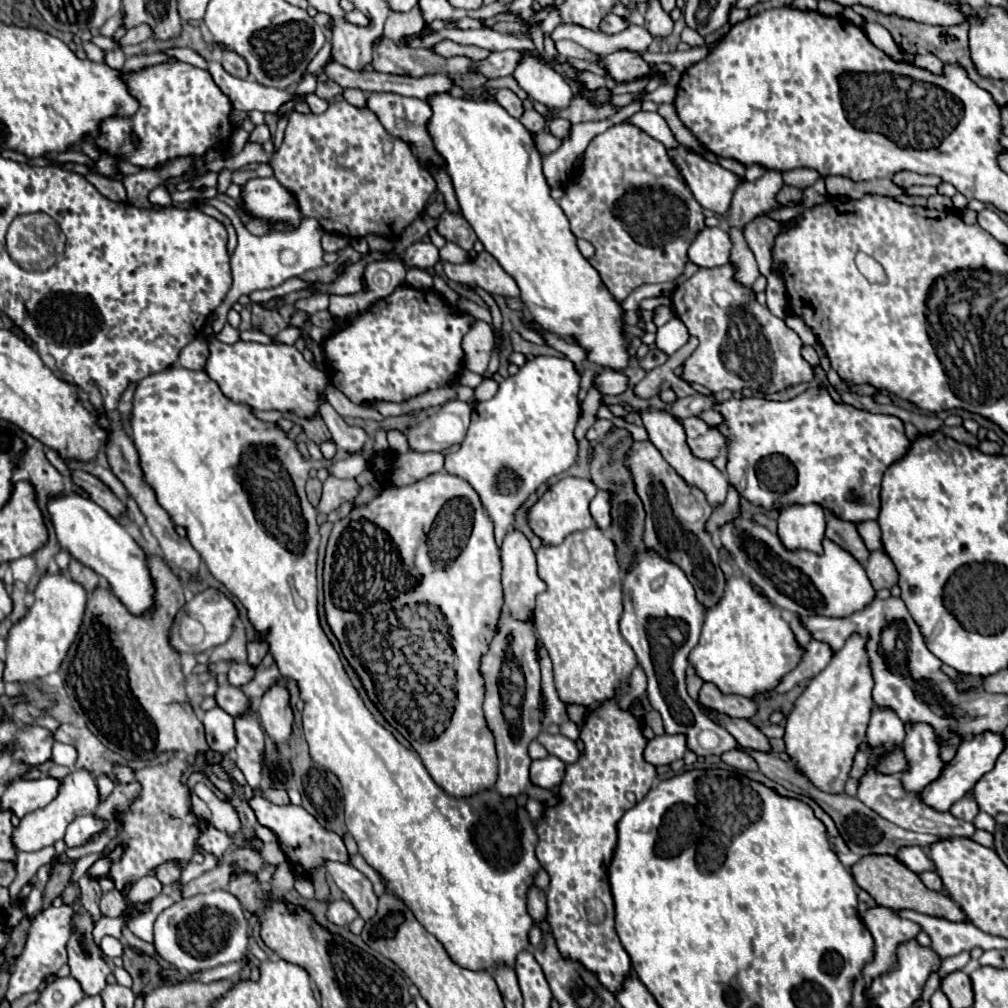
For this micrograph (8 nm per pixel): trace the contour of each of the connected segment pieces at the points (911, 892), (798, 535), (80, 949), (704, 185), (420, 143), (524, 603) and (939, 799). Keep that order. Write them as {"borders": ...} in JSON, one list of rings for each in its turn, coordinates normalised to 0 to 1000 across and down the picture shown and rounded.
{"borders":[[[[857,848],[857,850],[853,850],[853,854],[849,858],[843,860],[843,864],[845,864],[849,876],[857,884],[861,884],[871,898],[885,900],[885,902],[907,902],[907,904],[913,904],[919,908],[938,910],[942,914],[958,912],[956,906],[952,904],[952,900],[948,900],[948,896],[944,896],[944,892],[938,886],[921,882],[909,866],[905,866],[895,854],[891,854],[885,848]]],[[[786,501],[774,507],[772,513],[772,533],[782,547],[806,547],[815,549],[815,537],[819,527],[819,511],[815,503]]],[[[81,902],[71,912],[73,926],[67,934],[69,967],[79,975],[83,987],[97,987],[105,979],[109,959],[99,949],[99,941],[91,934],[91,910]]],[[[673,146],[663,150],[663,154],[675,168],[685,189],[696,205],[708,209],[710,213],[720,213],[724,209],[726,193],[736,182],[736,176],[714,166],[712,162],[696,158],[683,146]]],[[[367,92],[365,94],[365,106],[373,112],[375,120],[379,122],[379,126],[399,138],[403,144],[407,144],[411,156],[415,158],[415,162],[421,166],[421,168],[427,168],[427,166],[437,166],[440,168],[442,166],[442,160],[440,156],[433,150],[431,142],[429,142],[429,136],[425,132],[425,120],[429,116],[429,106],[419,100],[419,98],[409,98],[409,96],[399,96],[399,94],[389,94],[389,92]]],[[[506,527],[496,545],[496,555],[498,555],[500,596],[502,596],[506,610],[514,616],[528,616],[530,614],[530,594],[542,582],[540,582],[540,576],[532,568],[532,551],[530,551],[524,535],[516,527]]],[[[976,727],[976,729],[970,729],[962,735],[954,735],[948,743],[948,749],[944,755],[940,755],[933,767],[933,771],[929,775],[925,775],[923,779],[919,779],[915,785],[913,785],[913,793],[915,797],[919,797],[921,801],[929,803],[929,805],[940,805],[950,793],[954,793],[966,779],[968,775],[984,765],[992,745],[996,743],[996,735],[994,735],[994,729],[986,729],[986,727]]]]}

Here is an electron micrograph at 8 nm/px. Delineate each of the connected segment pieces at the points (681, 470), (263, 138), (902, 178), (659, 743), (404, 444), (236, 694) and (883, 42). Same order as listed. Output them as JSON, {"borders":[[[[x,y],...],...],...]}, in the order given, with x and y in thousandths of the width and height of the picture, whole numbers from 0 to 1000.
{"borders":[[[[639,406],[637,408],[637,418],[639,418],[639,424],[645,432],[645,438],[649,439],[649,443],[659,451],[659,455],[671,465],[671,469],[685,481],[685,483],[690,483],[694,485],[702,499],[704,501],[716,501],[718,495],[720,495],[720,487],[722,487],[722,473],[718,469],[714,469],[704,457],[696,457],[696,455],[690,455],[687,451],[687,447],[683,447],[683,441],[681,441],[681,432],[679,432],[679,426],[675,422],[675,418],[661,410],[661,408],[653,408],[653,406]]],[[[254,124],[252,130],[246,134],[246,140],[252,140],[252,142],[264,142],[268,138],[268,130],[264,124]]],[[[893,170],[885,176],[885,180],[891,186],[905,186],[905,184],[931,184],[935,178],[933,176],[921,176],[921,174],[913,174],[913,172],[905,172],[905,170]]],[[[657,729],[643,735],[639,743],[639,753],[645,759],[655,761],[655,759],[665,759],[667,755],[677,753],[679,747],[681,747],[679,729]]],[[[385,428],[385,439],[387,439],[387,445],[389,445],[393,451],[407,447],[405,438],[403,438],[403,434],[401,434],[397,428]]],[[[220,680],[216,682],[214,686],[214,695],[216,699],[226,705],[230,711],[238,711],[242,709],[248,701],[250,701],[250,695],[236,684],[236,682],[230,682],[230,680]]],[[[859,23],[857,33],[859,33],[861,39],[863,39],[873,51],[877,51],[883,59],[895,61],[895,51],[889,47],[889,43],[885,43],[885,37],[881,35],[881,31],[877,31],[877,27],[873,27],[871,23]]]]}

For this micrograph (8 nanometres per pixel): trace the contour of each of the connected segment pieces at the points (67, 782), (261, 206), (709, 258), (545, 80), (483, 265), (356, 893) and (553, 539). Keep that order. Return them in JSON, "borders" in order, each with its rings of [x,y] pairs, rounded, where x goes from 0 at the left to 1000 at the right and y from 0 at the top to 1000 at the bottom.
{"borders":[[[[71,765],[67,771],[62,773],[62,781],[58,791],[44,803],[36,803],[20,813],[20,818],[12,824],[12,838],[16,844],[40,844],[42,840],[54,838],[60,834],[65,826],[65,820],[77,811],[77,809],[89,809],[97,801],[97,783],[95,775],[87,765]]],[[[272,176],[266,178],[250,178],[240,186],[242,207],[254,215],[270,217],[270,219],[286,219],[296,223],[298,211],[294,205],[292,193],[278,186]]],[[[700,225],[687,239],[683,247],[683,255],[692,265],[714,265],[724,257],[726,239],[720,227],[716,225]]],[[[520,57],[510,70],[510,76],[528,100],[540,102],[542,106],[562,108],[569,98],[567,86],[560,76],[552,74],[552,70],[538,64],[534,59]]],[[[478,249],[464,257],[458,263],[440,263],[440,271],[446,279],[460,281],[466,285],[476,285],[484,289],[486,293],[498,293],[498,295],[512,295],[516,289],[512,285],[512,279],[502,273],[502,269],[494,263],[494,259],[484,253],[484,249]]],[[[321,854],[323,864],[331,870],[333,878],[343,886],[343,890],[351,896],[357,910],[361,914],[367,914],[373,908],[375,892],[369,884],[369,876],[361,866],[357,866],[349,856],[337,856],[337,854]]],[[[573,473],[556,475],[554,479],[546,481],[544,487],[524,505],[522,519],[528,525],[528,529],[538,535],[538,541],[556,541],[560,533],[563,533],[565,529],[583,525],[589,519],[585,513],[583,501],[591,489],[593,485],[585,475],[573,475]]]]}

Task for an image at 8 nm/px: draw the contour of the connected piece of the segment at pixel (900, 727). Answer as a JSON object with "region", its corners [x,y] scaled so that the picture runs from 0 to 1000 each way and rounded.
{"region":[[[869,701],[865,705],[865,711],[861,717],[861,727],[859,727],[859,735],[865,743],[877,741],[879,747],[883,747],[895,739],[897,729],[899,729],[897,717],[893,717],[893,713],[889,709],[885,709],[885,705],[873,703],[873,701]]]}

